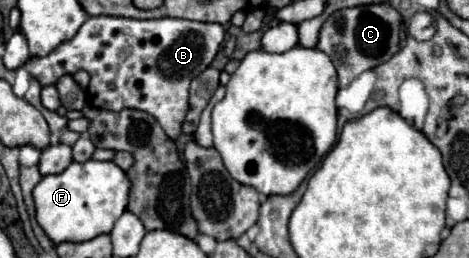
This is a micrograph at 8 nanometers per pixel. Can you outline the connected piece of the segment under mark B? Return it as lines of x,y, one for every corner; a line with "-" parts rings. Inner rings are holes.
90,16
78,34
62,42
48,56
32,56
24,66
42,82
56,84
62,74
86,70
90,74
88,96
94,108
122,110
136,108
152,114
166,134
174,140
188,110
188,86
204,72
222,47
224,28
210,22
158,18
136,20
120,16

